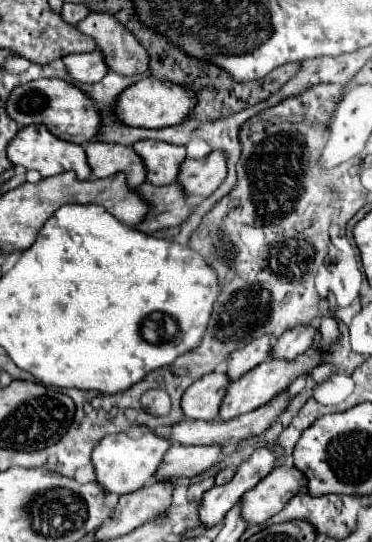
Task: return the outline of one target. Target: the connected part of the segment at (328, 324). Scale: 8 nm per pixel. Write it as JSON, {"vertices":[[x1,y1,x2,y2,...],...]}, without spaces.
{"vertices":[[320,316,320,332,322,332,322,348,328,348,338,338,338,324,330,316]]}

